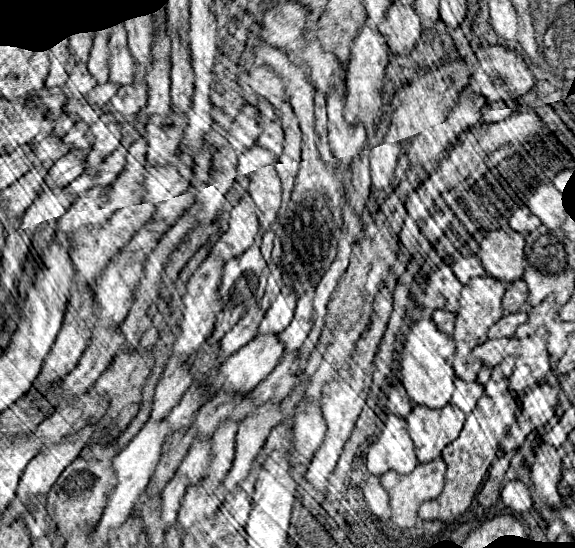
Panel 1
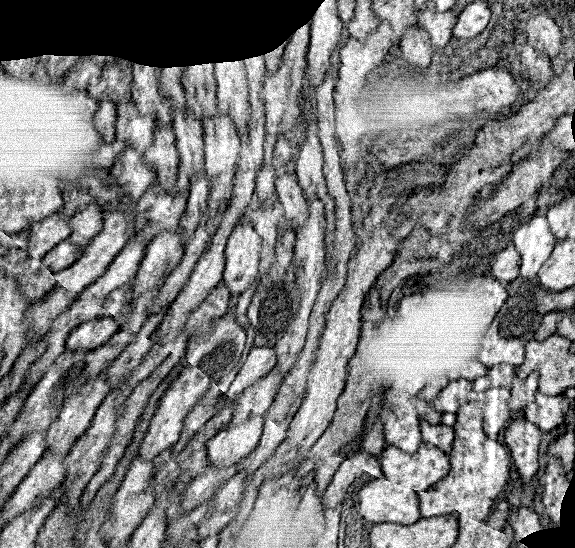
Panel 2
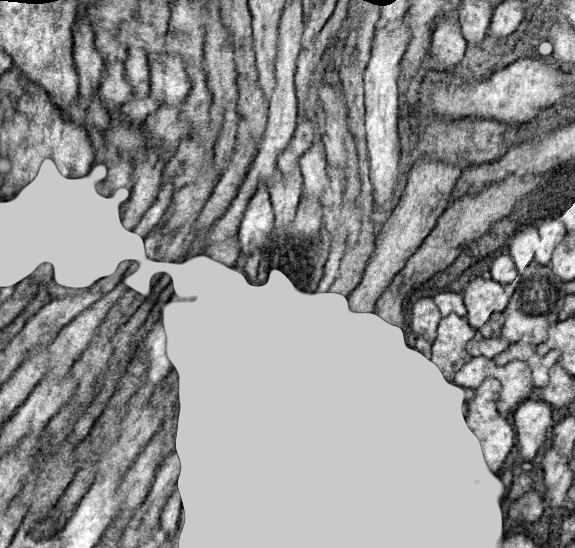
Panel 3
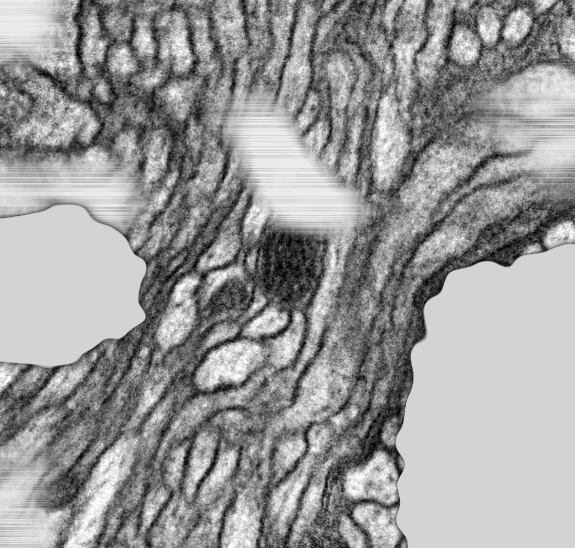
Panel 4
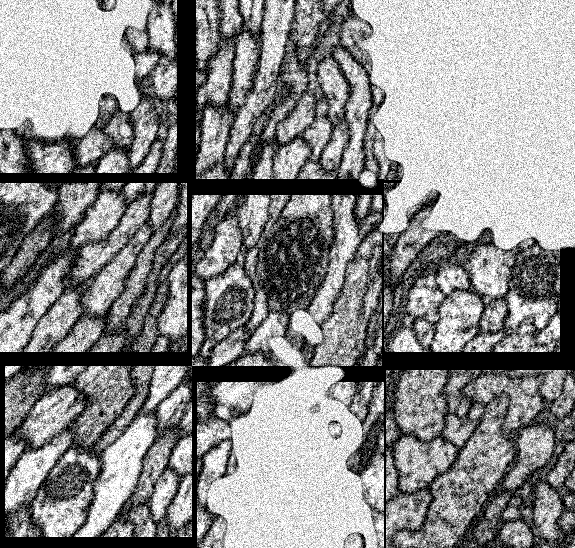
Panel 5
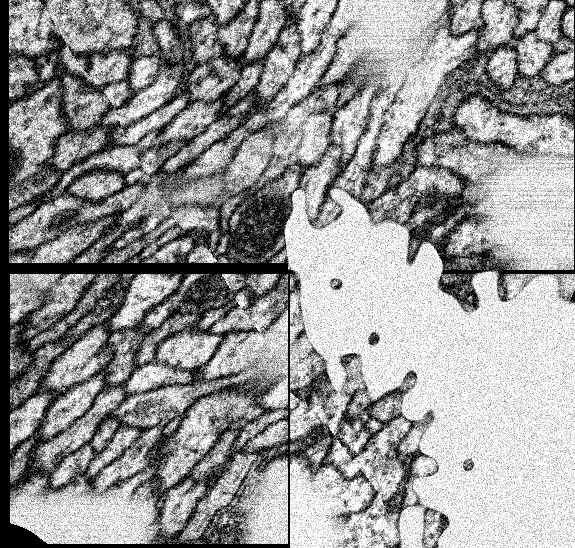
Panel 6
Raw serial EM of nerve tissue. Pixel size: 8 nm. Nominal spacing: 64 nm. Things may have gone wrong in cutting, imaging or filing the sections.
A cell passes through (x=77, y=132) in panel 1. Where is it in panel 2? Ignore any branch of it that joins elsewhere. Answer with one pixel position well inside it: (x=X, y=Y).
(x=85, y=226)

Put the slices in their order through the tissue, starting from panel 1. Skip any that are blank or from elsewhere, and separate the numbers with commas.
1, 5, 4, 3, 6, 2

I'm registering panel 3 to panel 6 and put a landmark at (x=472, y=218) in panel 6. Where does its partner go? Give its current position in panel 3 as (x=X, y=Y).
(x=471, y=204)

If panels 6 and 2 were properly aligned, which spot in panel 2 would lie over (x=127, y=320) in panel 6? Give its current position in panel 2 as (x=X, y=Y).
(x=171, y=435)

